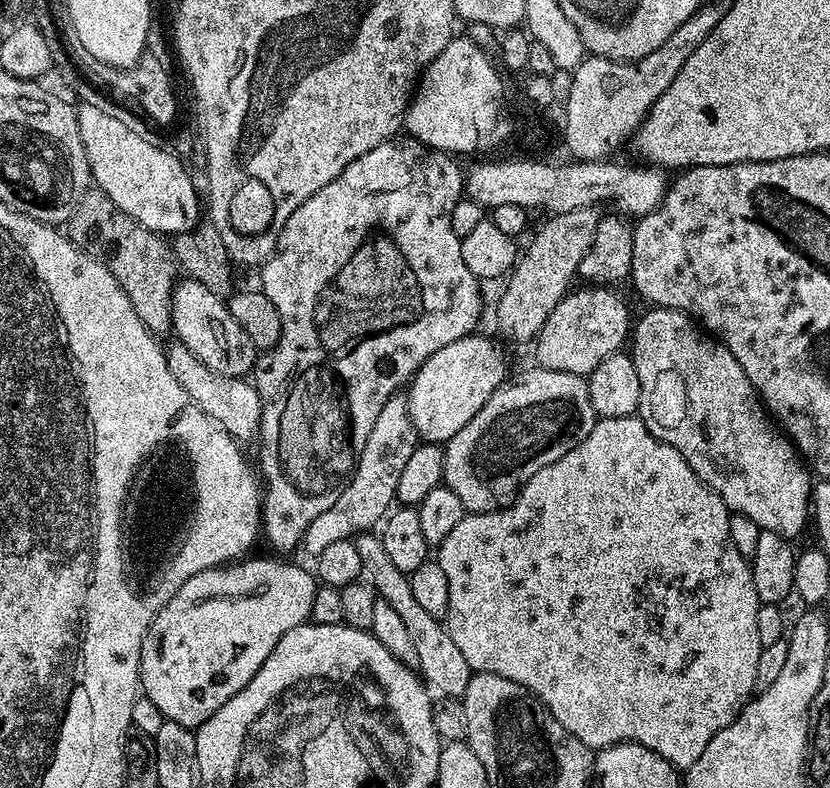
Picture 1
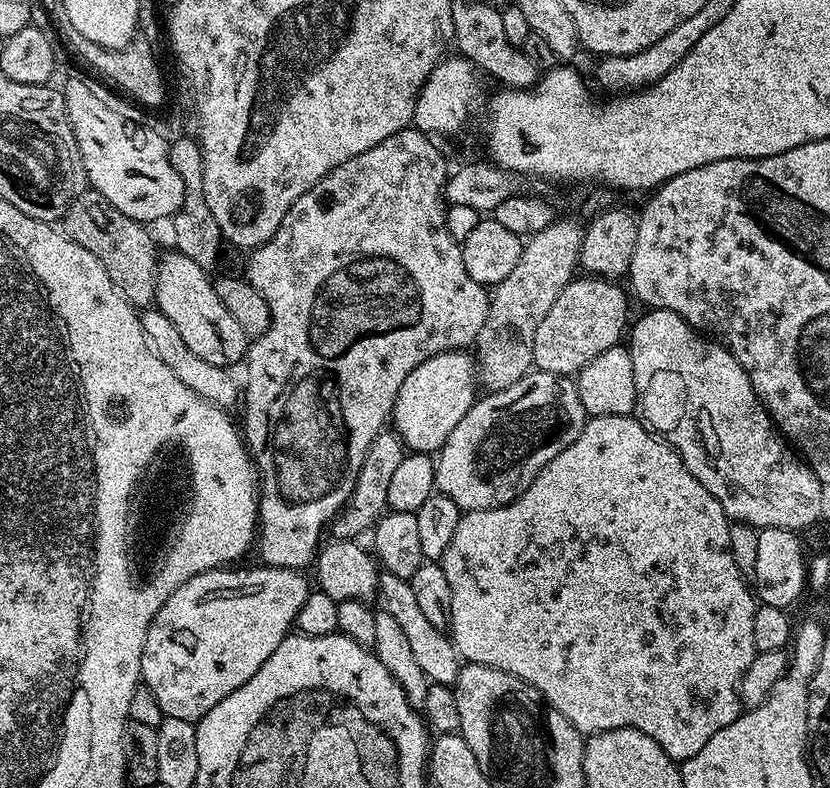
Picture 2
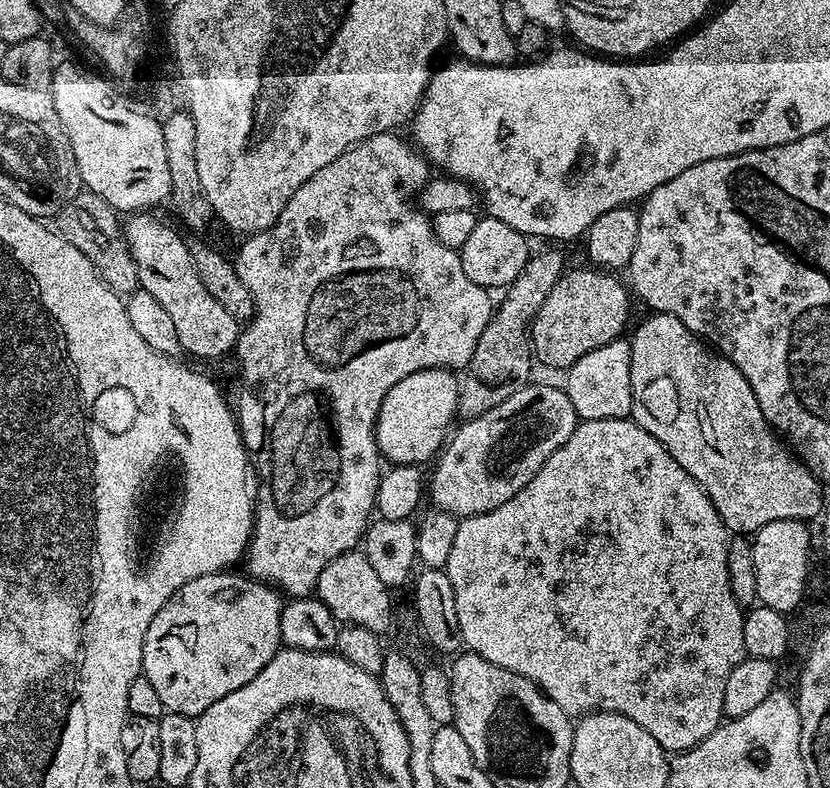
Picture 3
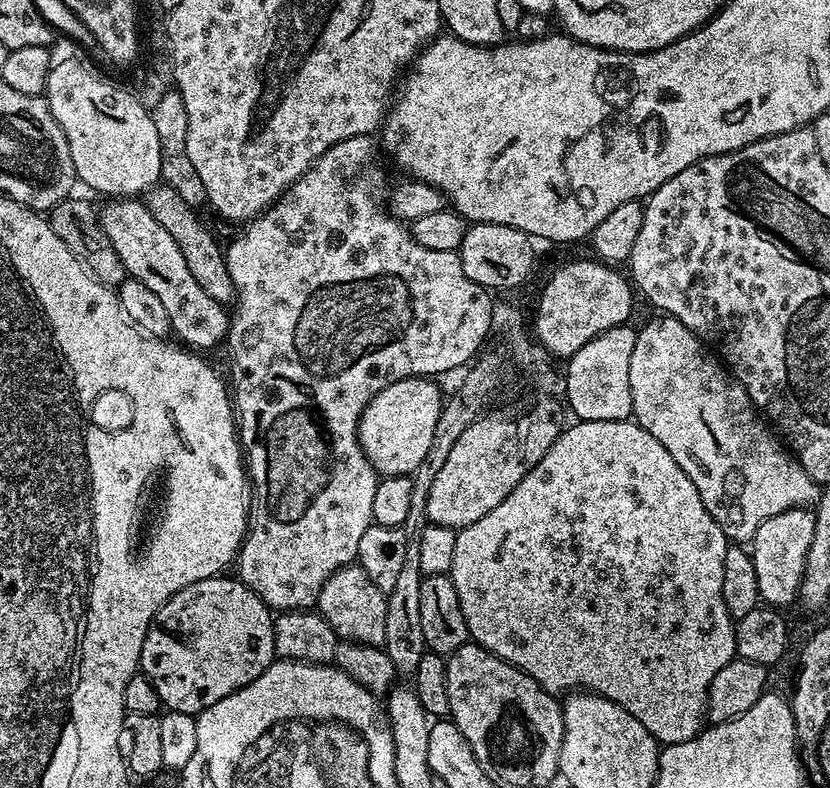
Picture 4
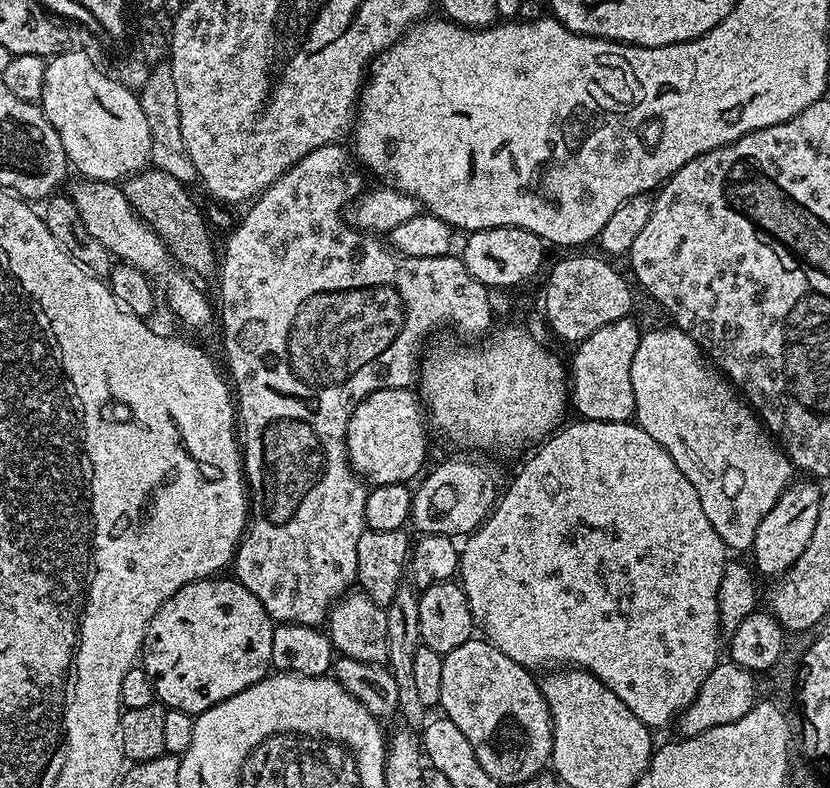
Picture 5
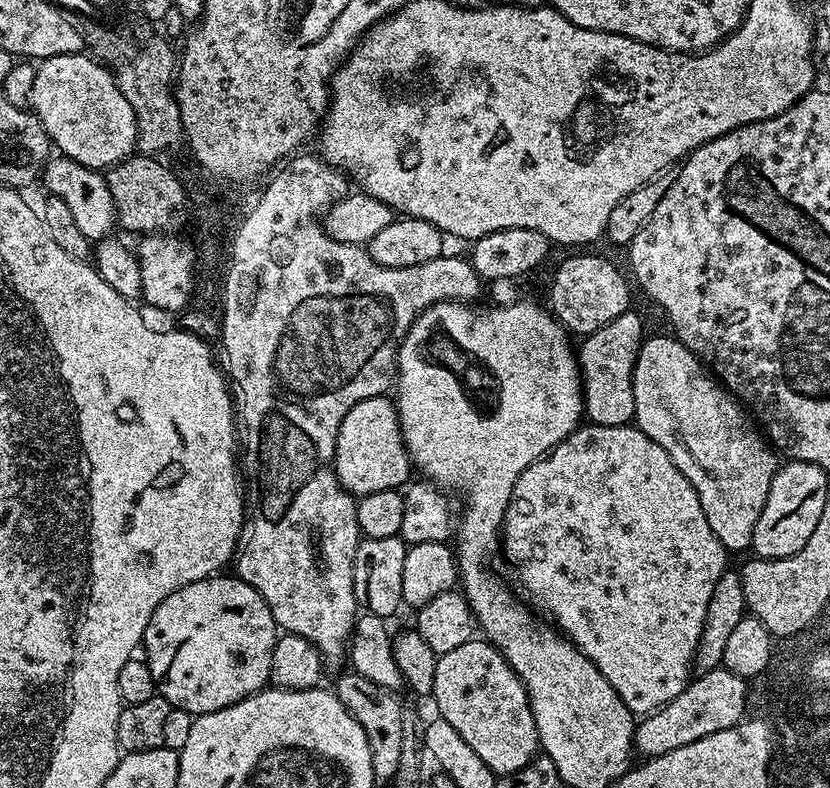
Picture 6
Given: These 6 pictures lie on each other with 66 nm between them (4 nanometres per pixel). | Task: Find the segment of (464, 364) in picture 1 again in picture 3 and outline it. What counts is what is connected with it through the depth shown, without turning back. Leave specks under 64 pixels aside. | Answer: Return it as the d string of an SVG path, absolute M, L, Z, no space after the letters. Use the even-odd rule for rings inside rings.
M427 368L402 378L398 386L390 386L390 394L382 398L376 419L376 445L389 465L424 466L428 459L431 461L443 449L453 427L452 420L457 419L456 407L461 387L457 377L452 376L455 375L446 368Z

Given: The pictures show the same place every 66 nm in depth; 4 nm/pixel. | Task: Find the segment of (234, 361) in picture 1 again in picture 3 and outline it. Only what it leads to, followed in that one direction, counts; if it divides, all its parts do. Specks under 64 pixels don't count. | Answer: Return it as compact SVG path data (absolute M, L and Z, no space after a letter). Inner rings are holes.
M152 214L129 215L123 221L122 227L128 249L138 270L139 287L154 294L154 298L158 298L159 304L170 314L170 319L174 321L174 330L178 330L178 342L181 349L192 356L201 356L204 360L216 360L219 356L226 355L227 352L229 355L236 347L236 340L242 331L241 325L230 314L226 314L226 309L218 302L214 302L206 286L202 286L202 278L198 278L198 270L194 266L190 244L187 244L170 225L155 220Z

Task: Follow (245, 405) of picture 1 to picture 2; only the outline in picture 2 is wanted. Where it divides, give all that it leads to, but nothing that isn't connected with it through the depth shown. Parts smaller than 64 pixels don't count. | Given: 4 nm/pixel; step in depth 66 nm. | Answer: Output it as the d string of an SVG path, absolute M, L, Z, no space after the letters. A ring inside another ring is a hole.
M147 307L139 313L139 318L142 334L148 340L149 348L152 349L154 355L162 358L162 362L166 362L166 366L170 366L170 370L174 370L174 378L178 378L182 386L190 386L190 390L194 390L194 394L201 396L211 407L221 410L232 410L228 408L234 407L235 404L237 407L242 396L242 388L237 377L235 380L231 376L233 373L229 369L219 368L198 358L198 354L194 354L194 350L190 350L190 346L182 342L174 322L170 322L170 318L166 318L166 314L162 314L159 308Z

